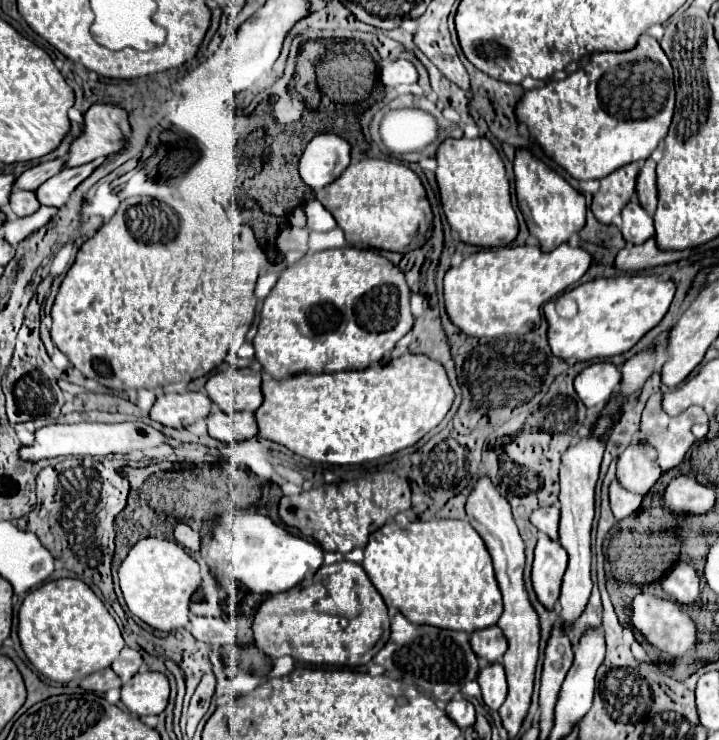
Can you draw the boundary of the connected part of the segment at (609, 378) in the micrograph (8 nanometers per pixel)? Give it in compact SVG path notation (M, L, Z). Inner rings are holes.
M594 362L574 378L574 390L586 408L594 408L610 398L620 380L620 372L614 364Z

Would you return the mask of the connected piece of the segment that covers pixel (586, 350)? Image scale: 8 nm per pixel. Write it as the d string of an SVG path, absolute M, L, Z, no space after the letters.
M638 274L638 276L612 276L598 278L580 284L566 294L578 304L578 314L574 318L562 318L556 312L556 302L550 300L544 306L548 328L548 342L556 356L568 360L576 356L578 360L606 358L628 352L648 330L660 324L668 306L674 298L676 284L672 280L660 280L658 276Z

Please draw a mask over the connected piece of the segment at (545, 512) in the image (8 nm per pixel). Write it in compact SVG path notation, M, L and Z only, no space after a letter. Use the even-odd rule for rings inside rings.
M548 506L548 508L538 508L536 512L532 512L530 522L544 532L546 536L550 536L552 540L558 540L558 520L560 520L560 508L558 506Z

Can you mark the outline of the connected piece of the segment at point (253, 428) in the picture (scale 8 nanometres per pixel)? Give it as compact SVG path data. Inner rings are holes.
M216 404L212 405L212 416L208 416L208 434L222 442L242 442L250 440L258 434L258 424L254 412L244 410L236 412L234 416L220 410Z

